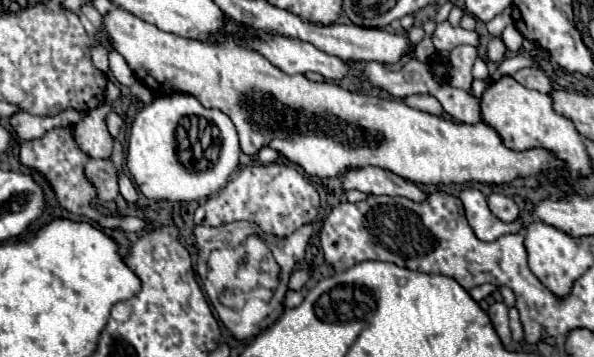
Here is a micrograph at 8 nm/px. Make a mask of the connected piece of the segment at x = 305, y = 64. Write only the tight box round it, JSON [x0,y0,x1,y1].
[248,34,348,80]

